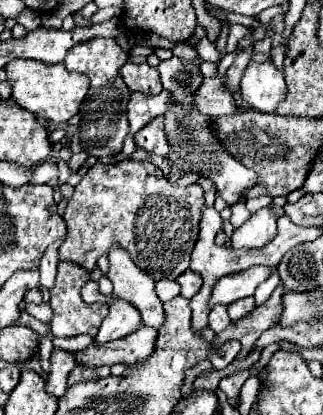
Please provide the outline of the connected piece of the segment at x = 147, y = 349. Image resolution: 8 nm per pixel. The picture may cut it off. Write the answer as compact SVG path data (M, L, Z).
M140 327L136 333L124 339L106 343L104 347L88 347L86 351L78 351L76 361L84 363L84 359L88 359L92 367L98 367L98 365L112 367L116 363L132 367L152 357L156 349L156 335L158 331L152 331L152 327Z

